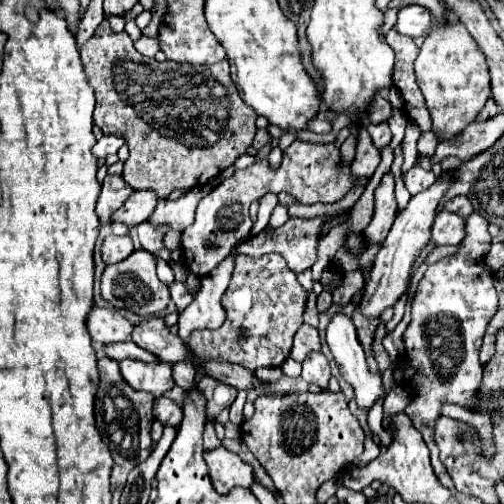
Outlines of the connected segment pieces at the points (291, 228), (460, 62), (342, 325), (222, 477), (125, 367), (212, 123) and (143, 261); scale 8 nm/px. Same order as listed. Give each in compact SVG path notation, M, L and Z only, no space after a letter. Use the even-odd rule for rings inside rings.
M318 215L318 217L312 217L312 219L290 217L282 227L276 227L276 229L268 227L262 233L258 233L252 241L238 245L238 253L252 255L252 257L260 257L264 253L280 253L286 259L288 267L294 273L300 273L304 269L310 269L316 263L316 245L318 245L318 239L320 239L322 225L326 221L328 221L328 215Z
M446 23L434 27L420 47L414 69L418 87L424 93L426 107L434 123L432 131L440 141L452 139L466 125L470 125L490 97L490 75L484 53L462 23Z
M342 311L338 315L332 317L328 329L326 329L326 341L330 345L330 351L340 367L340 373L342 377L350 383L350 387L354 389L354 399L356 399L356 405L358 409L362 411L370 411L370 407L382 399L386 395L384 391L384 385L382 385L382 375L380 373L370 373L368 371L368 365L366 365L366 357L364 357L364 349L360 347L360 341L356 337L356 329L352 325L352 319L348 315L344 315Z
M218 447L214 451L204 453L204 459L210 469L212 485L220 495L228 495L234 487L246 487L246 489L252 487L254 483L252 467L244 463L236 453Z
M134 359L120 361L120 369L124 379L136 387L138 391L148 391L154 397L164 395L174 387L172 379L172 365L168 363L144 363Z
M104 19L94 35L80 47L80 55L82 55L82 63L84 63L84 71L88 77L88 83L92 85L92 89L96 91L96 109L94 109L94 125L102 129L102 133L120 133L124 135L124 139L128 141L130 147L130 157L128 163L124 163L124 181L132 187L132 189L148 189L148 191L156 191L156 195L160 199L166 199L174 189L182 189L182 191L190 191L196 185L204 185L210 179L214 179L216 175L220 175L220 171L224 171L226 167L230 167L240 155L246 153L246 149L252 145L254 135L256 135L256 113L252 111L252 107L246 107L246 103L240 99L238 89L234 87L232 79L230 79L230 65L228 59L214 63L214 65L188 65L188 63L176 63L176 61L164 61L158 63L156 59L148 59L144 55L140 55L134 45L132 39L128 35L120 35L114 33L110 29L108 19ZM148 95L166 95L164 99L148 99Z
M136 249L128 259L116 263L116 265L108 265L102 273L100 279L100 289L102 289L102 297L110 307L116 309L128 309L140 317L148 317L148 315L158 315L162 313L168 303L170 303L170 293L168 287L164 283L160 283L158 275L156 275L156 267L154 267L154 255L144 251L144 249Z

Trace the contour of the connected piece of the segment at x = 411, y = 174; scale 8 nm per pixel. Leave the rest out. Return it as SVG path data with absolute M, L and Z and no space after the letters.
M414 165L404 177L404 183L406 183L406 189L410 191L410 195L416 195L416 193L428 189L434 181L436 181L436 175L432 171L424 171L418 165Z

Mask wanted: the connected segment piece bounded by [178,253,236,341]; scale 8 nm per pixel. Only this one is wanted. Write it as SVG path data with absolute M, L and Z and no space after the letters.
M230 253L220 267L216 267L208 277L202 279L202 287L198 291L198 295L194 297L194 301L180 313L178 319L178 335L186 341L188 335L194 329L218 329L224 319L226 313L220 305L220 299L230 283L232 277L232 269L234 269L234 259L236 255Z

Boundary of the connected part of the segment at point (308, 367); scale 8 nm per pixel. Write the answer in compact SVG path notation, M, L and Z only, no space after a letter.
M312 353L308 359L302 363L302 379L308 383L316 383L322 387L322 391L328 389L328 379L330 379L330 365L324 353Z

